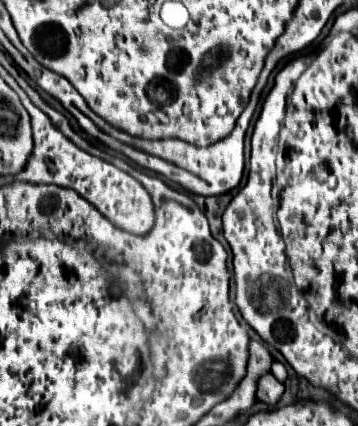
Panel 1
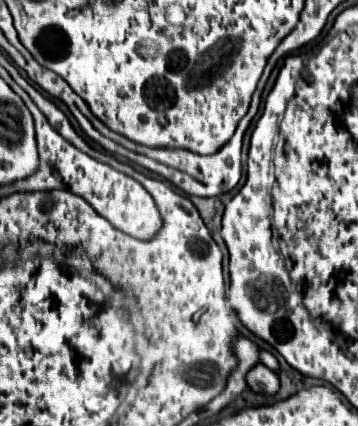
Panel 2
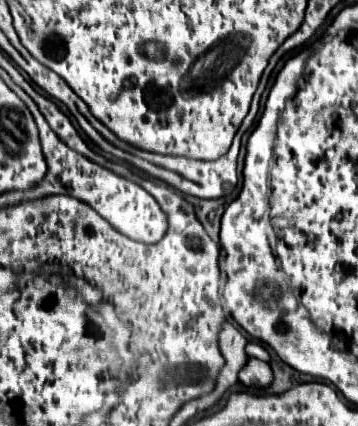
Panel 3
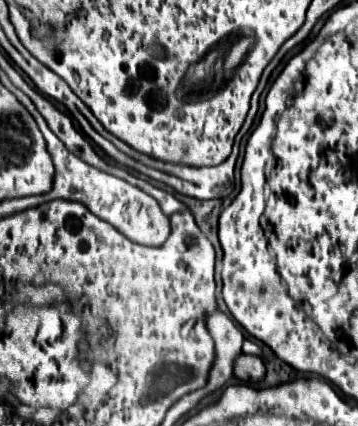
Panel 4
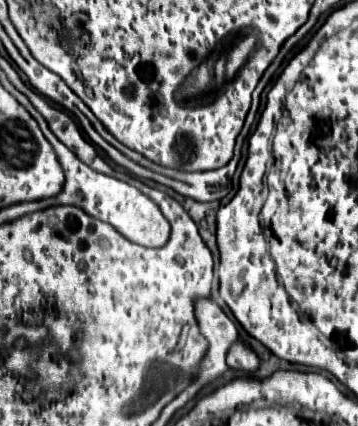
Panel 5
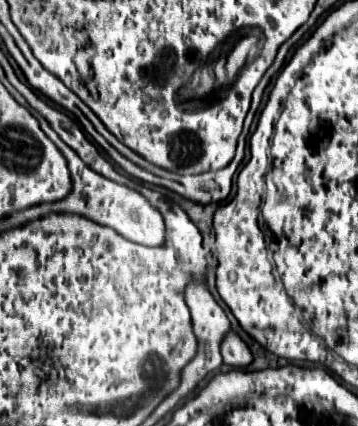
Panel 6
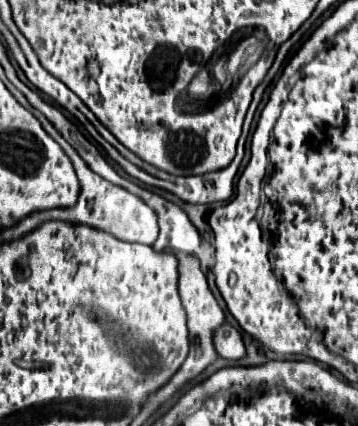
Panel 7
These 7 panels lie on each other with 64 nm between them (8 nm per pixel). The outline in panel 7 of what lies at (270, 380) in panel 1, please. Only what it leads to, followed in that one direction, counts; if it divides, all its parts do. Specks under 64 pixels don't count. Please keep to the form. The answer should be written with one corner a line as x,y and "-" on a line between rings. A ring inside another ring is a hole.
224,322
222,326
218,326
214,330
212,342
214,342
216,352
226,360
240,360
246,354
246,348
244,348
240,332
236,328
232,328
228,322

